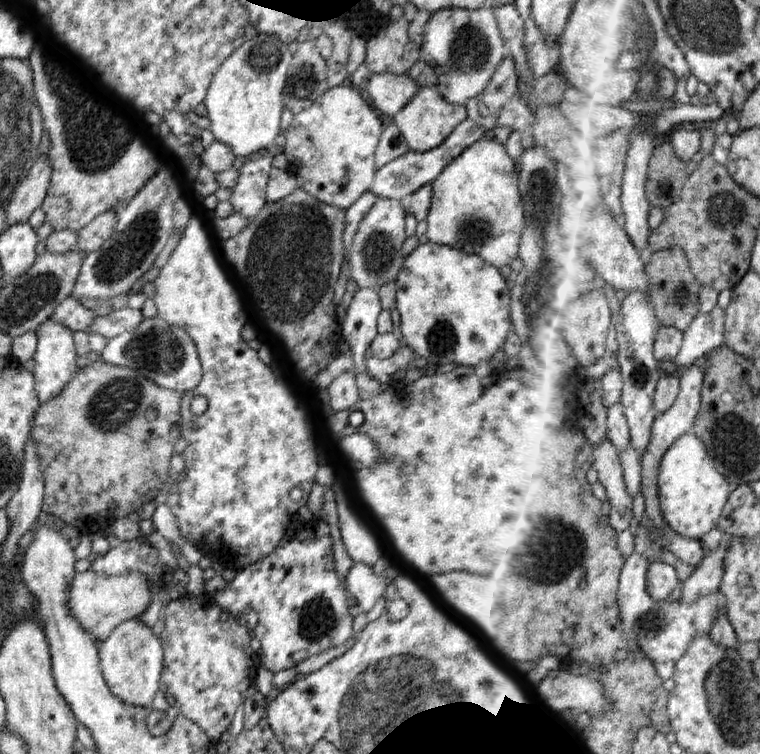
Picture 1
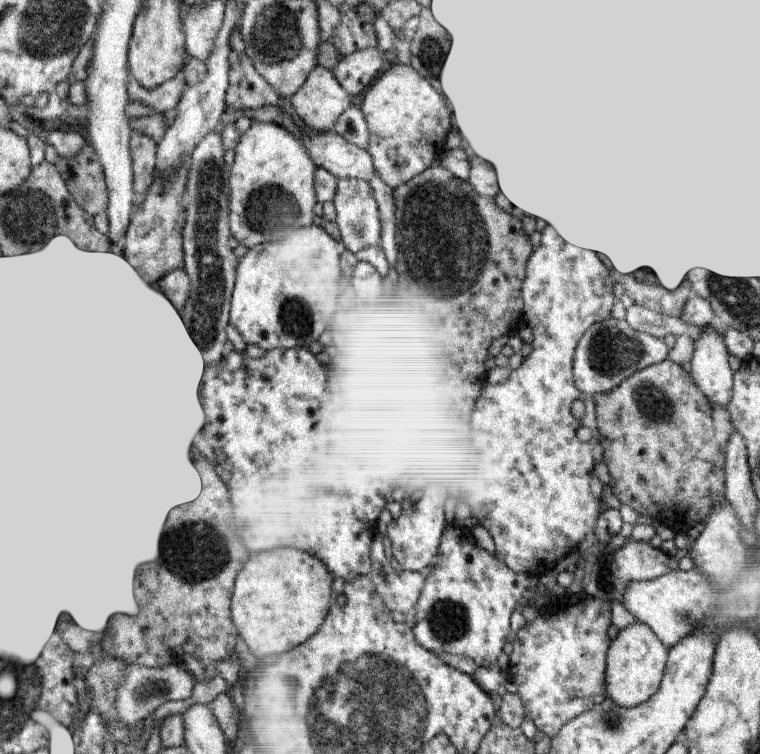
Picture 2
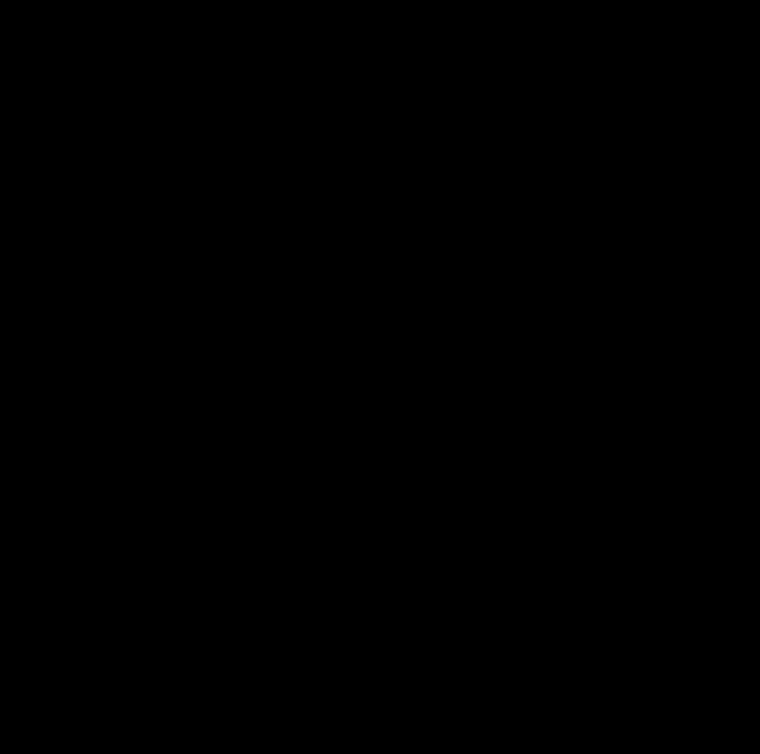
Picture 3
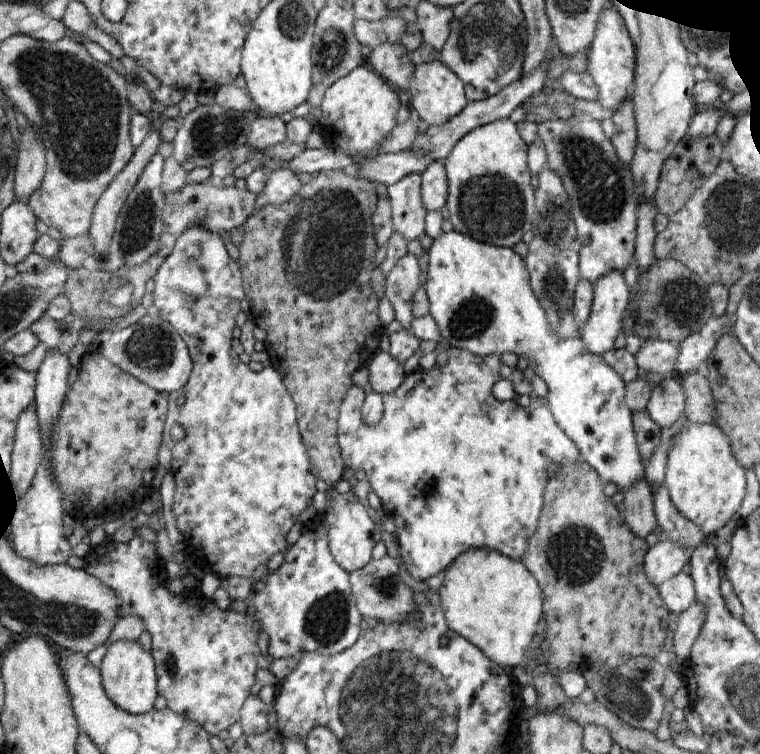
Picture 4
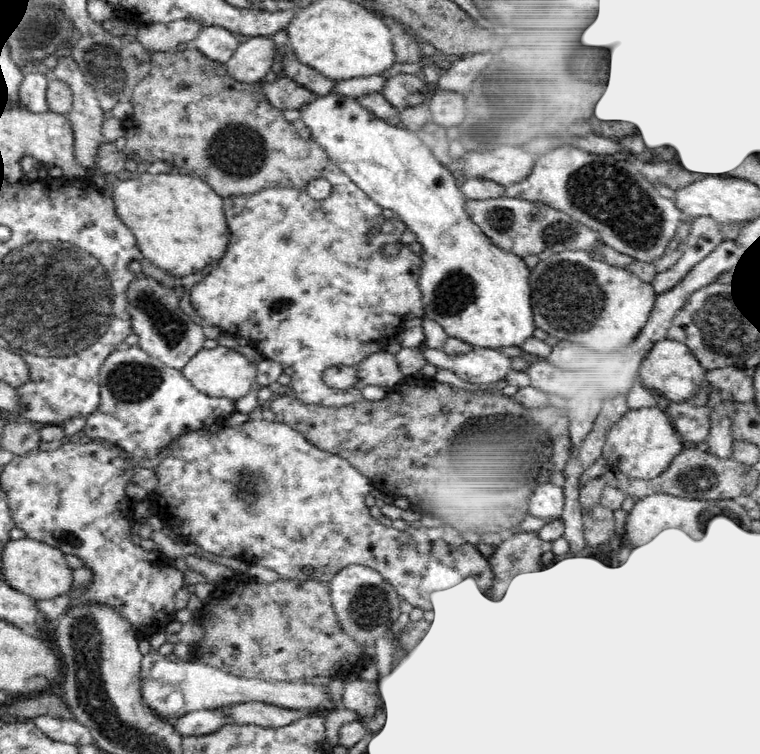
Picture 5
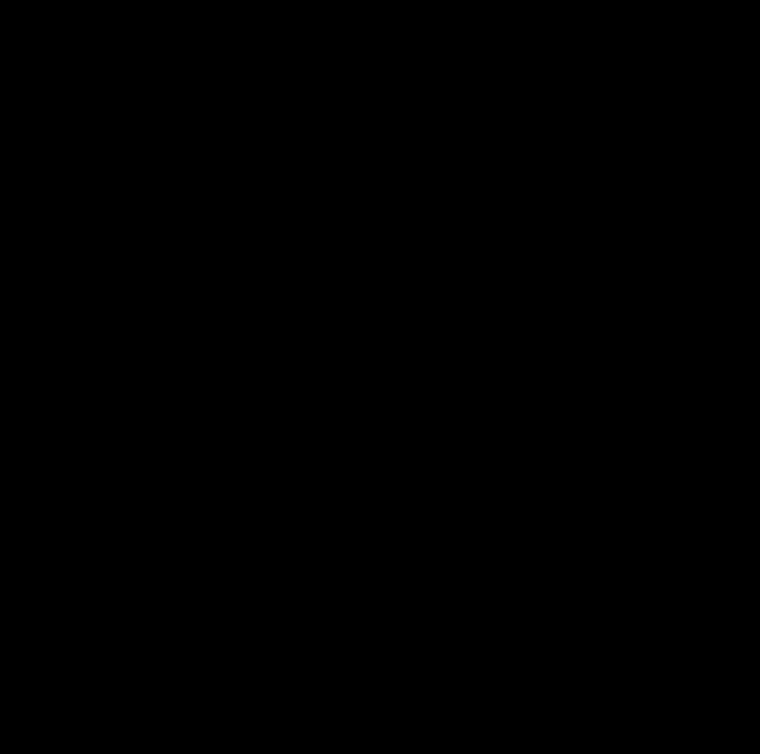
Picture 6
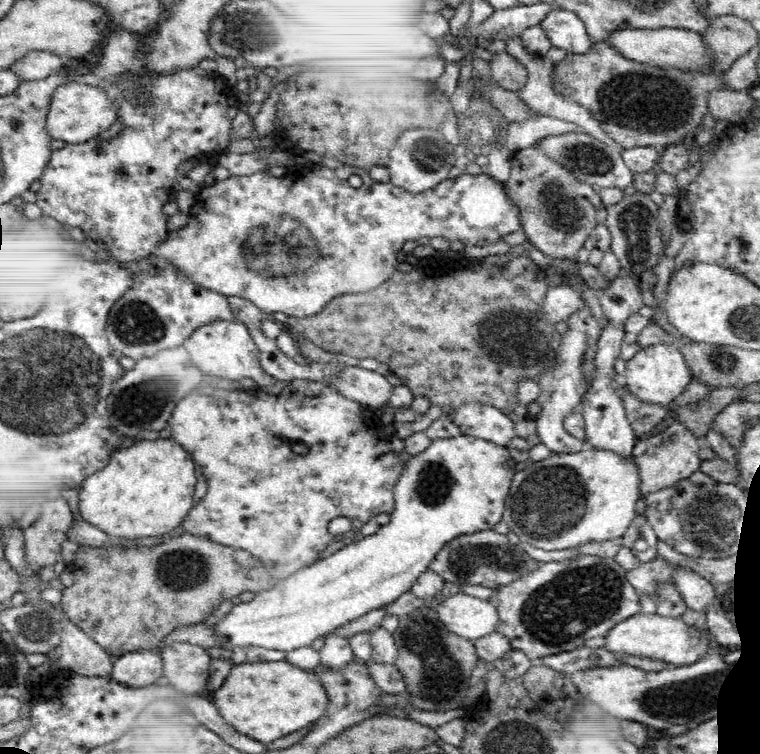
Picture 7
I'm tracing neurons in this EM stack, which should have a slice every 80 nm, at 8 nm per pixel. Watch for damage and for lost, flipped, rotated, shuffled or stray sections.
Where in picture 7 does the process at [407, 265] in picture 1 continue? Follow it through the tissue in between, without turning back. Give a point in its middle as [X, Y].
[457, 486]

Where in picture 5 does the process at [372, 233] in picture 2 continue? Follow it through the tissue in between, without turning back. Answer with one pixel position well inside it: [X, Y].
[546, 377]

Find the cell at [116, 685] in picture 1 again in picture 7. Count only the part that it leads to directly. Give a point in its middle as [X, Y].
[77, 112]

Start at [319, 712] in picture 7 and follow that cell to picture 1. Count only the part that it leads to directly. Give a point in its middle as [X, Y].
[692, 494]

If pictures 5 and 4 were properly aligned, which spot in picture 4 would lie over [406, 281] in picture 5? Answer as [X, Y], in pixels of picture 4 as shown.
[479, 367]

